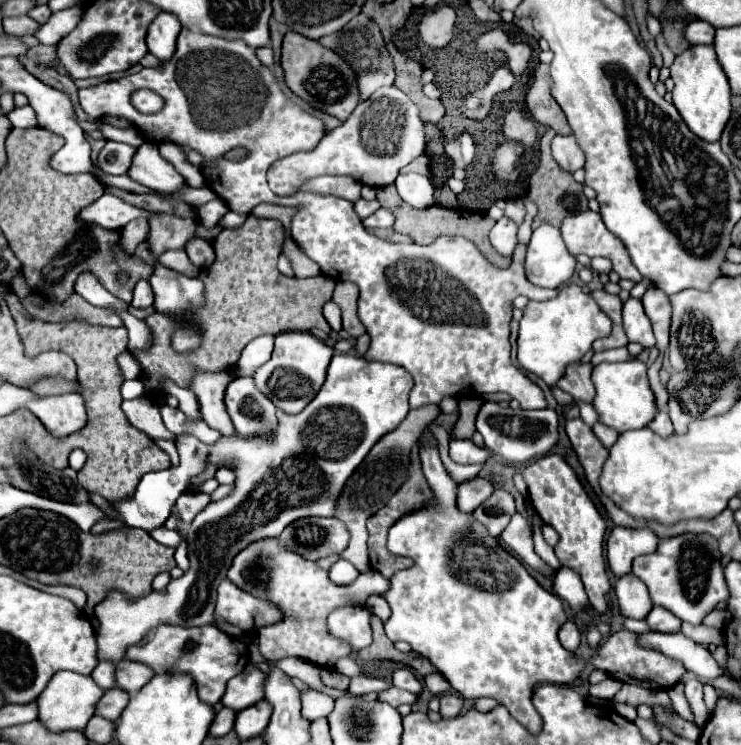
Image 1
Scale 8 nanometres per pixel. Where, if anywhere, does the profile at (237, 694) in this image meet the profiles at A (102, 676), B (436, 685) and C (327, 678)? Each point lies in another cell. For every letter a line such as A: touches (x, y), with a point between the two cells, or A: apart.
A: apart
B: apart
C: apart

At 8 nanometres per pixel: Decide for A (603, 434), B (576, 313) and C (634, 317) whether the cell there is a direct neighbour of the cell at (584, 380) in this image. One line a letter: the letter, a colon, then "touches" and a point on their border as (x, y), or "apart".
A: apart
B: touches (565, 369)
C: apart

